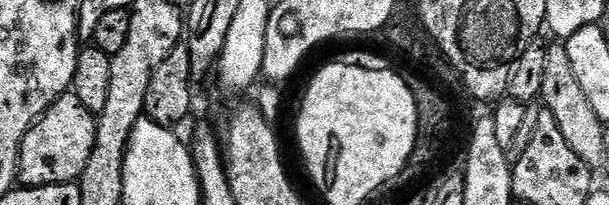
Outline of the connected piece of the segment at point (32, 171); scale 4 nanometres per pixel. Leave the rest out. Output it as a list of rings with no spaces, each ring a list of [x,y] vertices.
[[[65,94],[57,98],[32,125],[22,142],[19,183],[25,188],[41,188],[79,181],[94,150],[96,121],[97,117],[90,110],[86,110],[86,106],[82,106],[76,96]]]

